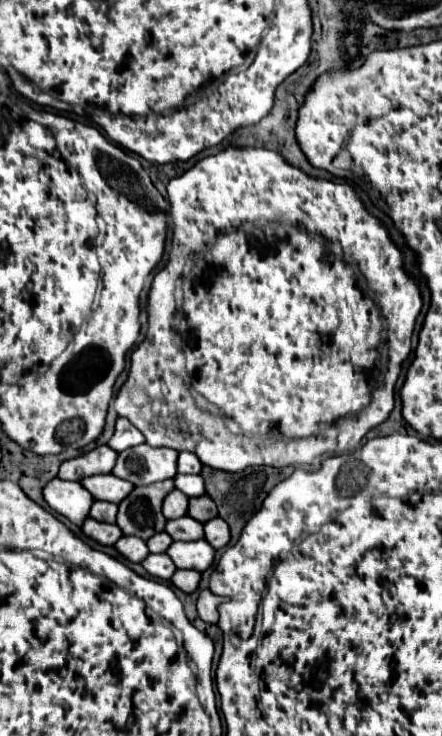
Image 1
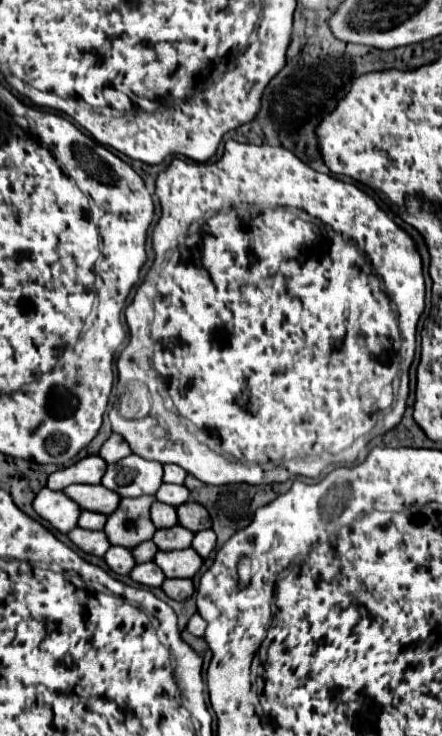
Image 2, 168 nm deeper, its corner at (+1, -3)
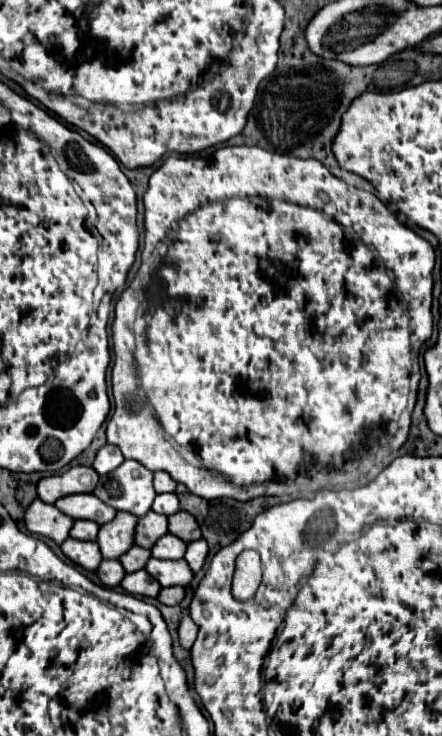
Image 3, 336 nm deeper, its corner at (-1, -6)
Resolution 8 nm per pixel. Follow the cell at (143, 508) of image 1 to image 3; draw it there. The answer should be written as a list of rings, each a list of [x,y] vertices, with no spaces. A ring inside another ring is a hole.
[[[117,511],[115,519],[101,525],[97,543],[101,547],[103,559],[119,559],[125,551],[133,547],[133,531],[139,519],[127,511]]]

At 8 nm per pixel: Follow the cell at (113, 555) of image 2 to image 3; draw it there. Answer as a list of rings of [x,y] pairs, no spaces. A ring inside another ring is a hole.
[[[103,559],[97,573],[105,587],[117,587],[125,577],[125,569],[121,567],[119,559]]]

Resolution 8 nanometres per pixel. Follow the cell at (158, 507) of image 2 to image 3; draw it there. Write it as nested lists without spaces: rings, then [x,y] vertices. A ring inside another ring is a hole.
[[[149,511],[147,515],[143,515],[139,519],[137,533],[135,533],[135,543],[151,549],[155,545],[155,541],[167,533],[167,527],[169,527],[167,515],[159,515],[155,511]]]

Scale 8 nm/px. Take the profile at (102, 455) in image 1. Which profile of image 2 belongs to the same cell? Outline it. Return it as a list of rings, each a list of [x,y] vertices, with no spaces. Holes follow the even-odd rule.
[[[87,456],[73,466],[61,468],[47,478],[47,486],[51,490],[65,490],[71,484],[99,484],[107,464],[101,456]]]

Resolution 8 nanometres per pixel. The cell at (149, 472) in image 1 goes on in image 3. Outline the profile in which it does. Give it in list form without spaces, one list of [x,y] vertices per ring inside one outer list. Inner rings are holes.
[[[123,461],[115,471],[101,475],[95,491],[93,491],[103,503],[115,507],[117,511],[129,511],[137,517],[143,517],[155,499],[155,489],[153,489],[153,471],[149,471],[147,467],[141,467],[141,463],[135,461]]]

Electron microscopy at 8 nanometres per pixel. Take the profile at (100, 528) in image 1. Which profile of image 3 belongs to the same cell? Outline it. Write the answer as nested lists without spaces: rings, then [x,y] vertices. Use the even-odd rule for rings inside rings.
[[[69,537],[61,545],[61,549],[73,563],[77,563],[83,569],[89,569],[89,571],[95,571],[99,567],[101,559],[103,559],[95,541],[79,541],[79,539]]]

